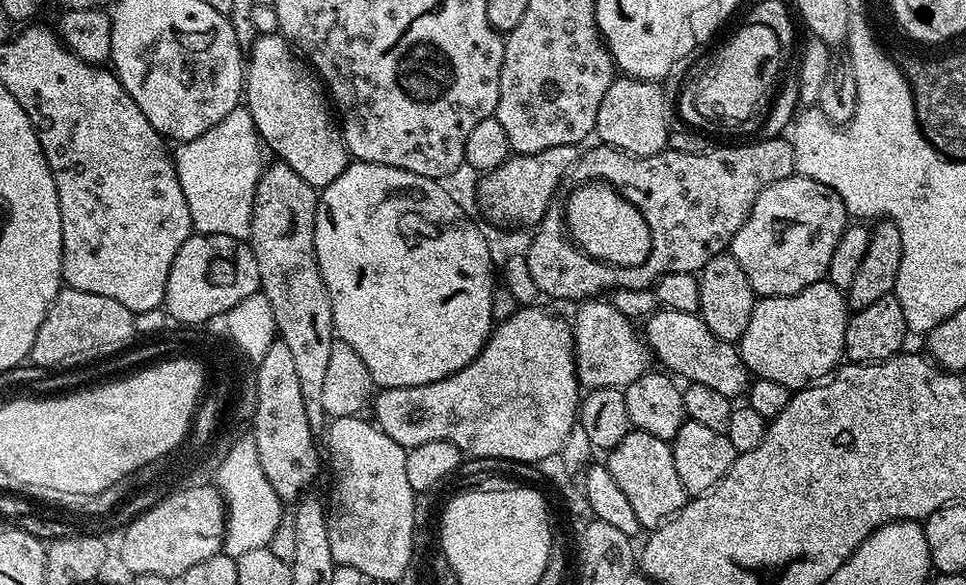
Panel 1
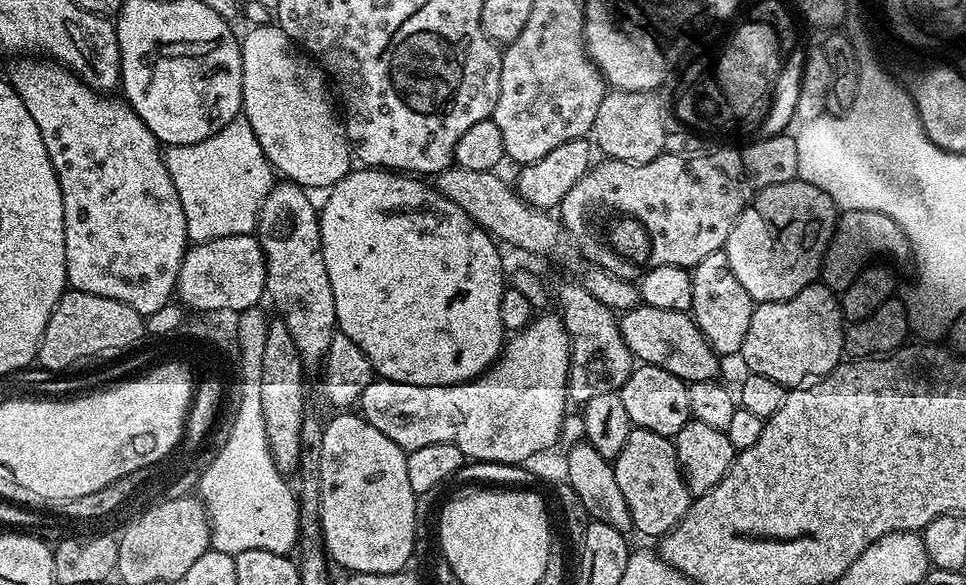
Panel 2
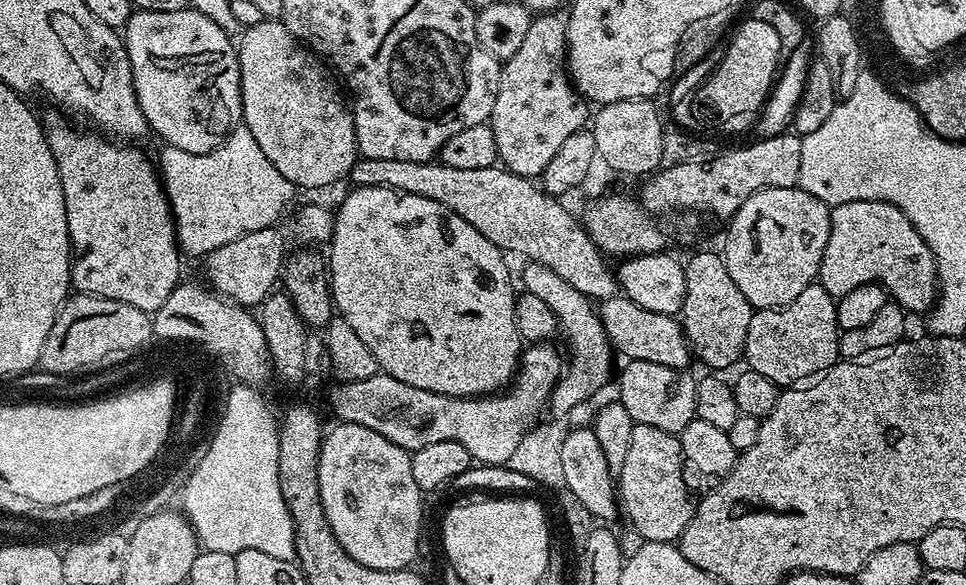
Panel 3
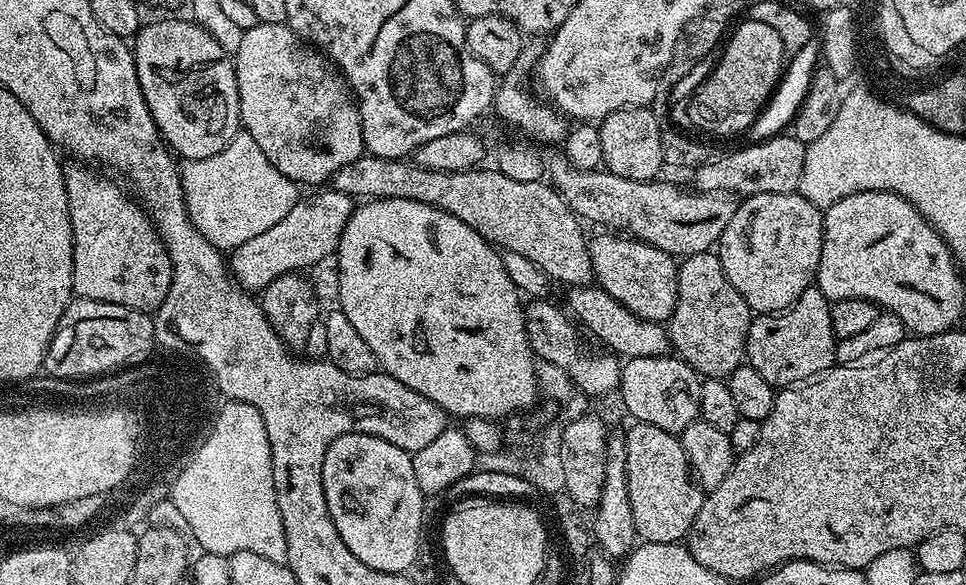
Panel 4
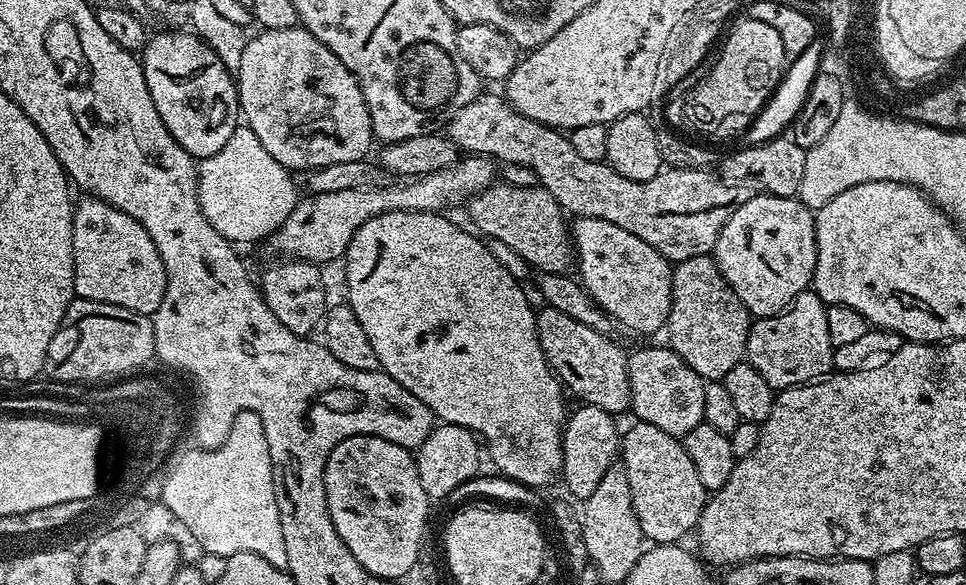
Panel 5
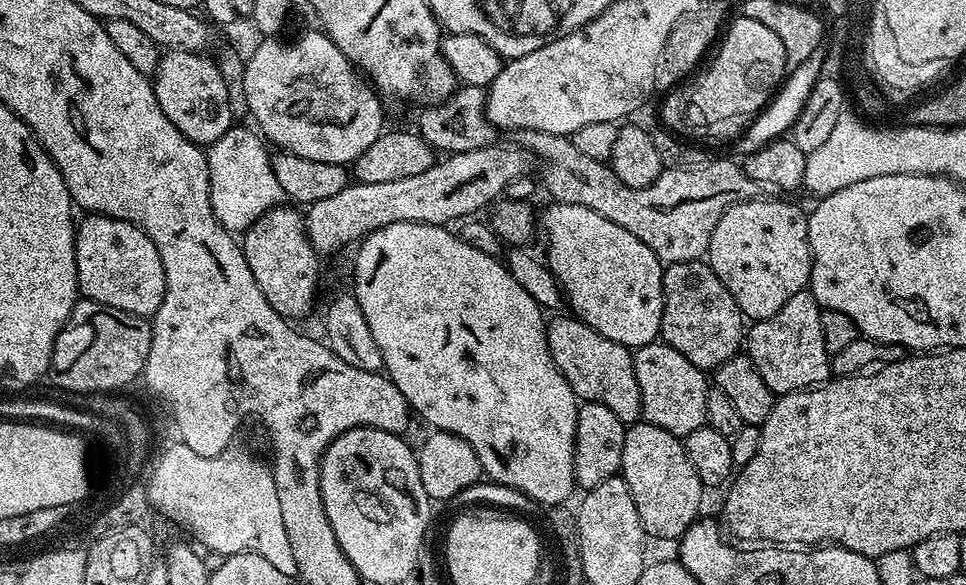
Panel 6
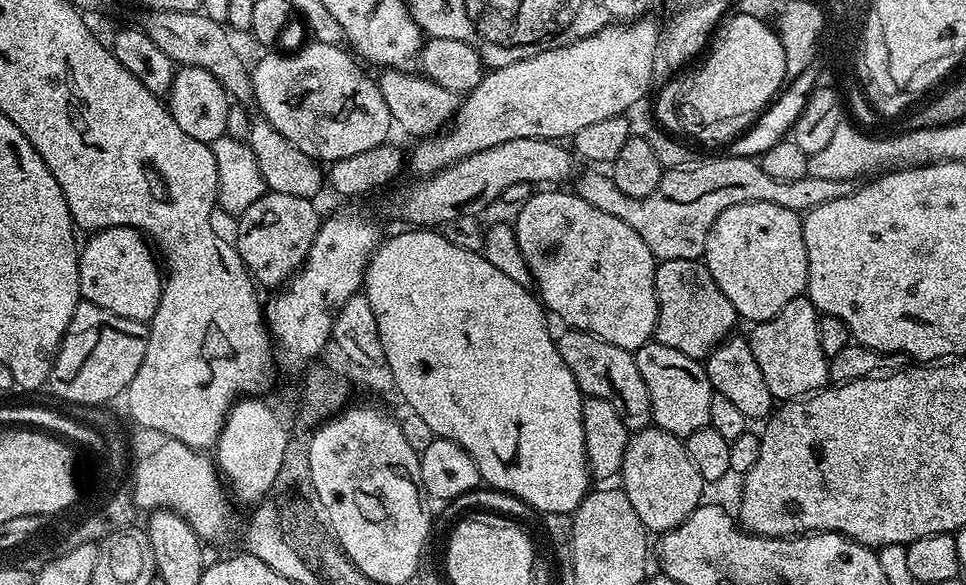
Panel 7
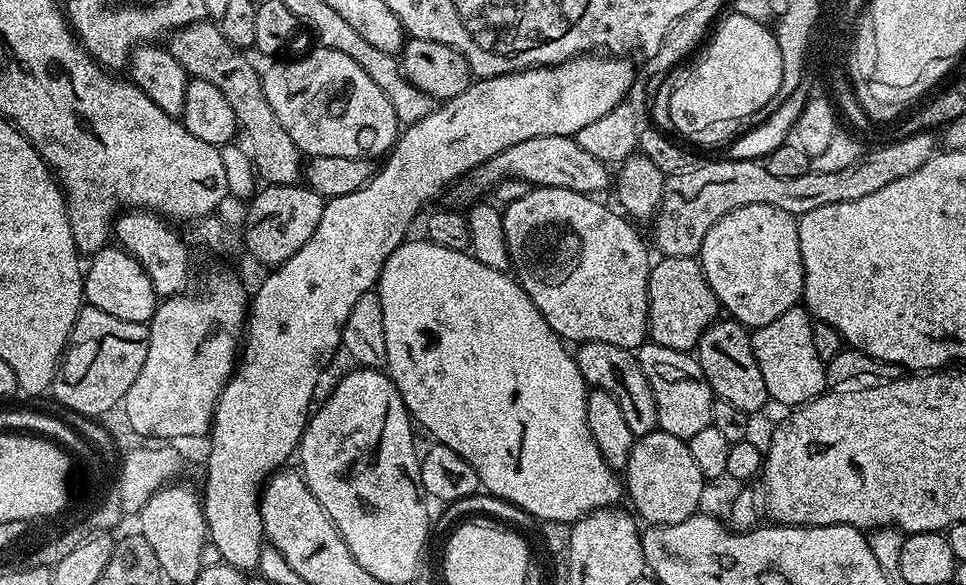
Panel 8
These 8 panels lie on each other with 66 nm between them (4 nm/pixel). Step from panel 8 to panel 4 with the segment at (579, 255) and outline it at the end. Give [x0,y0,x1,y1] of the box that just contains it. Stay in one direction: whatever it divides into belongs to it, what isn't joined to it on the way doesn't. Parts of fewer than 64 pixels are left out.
[588,234,678,322]

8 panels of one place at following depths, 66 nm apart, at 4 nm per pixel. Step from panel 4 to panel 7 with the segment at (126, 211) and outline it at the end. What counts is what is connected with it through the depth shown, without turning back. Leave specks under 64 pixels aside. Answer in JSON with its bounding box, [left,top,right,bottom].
[78,226,162,322]

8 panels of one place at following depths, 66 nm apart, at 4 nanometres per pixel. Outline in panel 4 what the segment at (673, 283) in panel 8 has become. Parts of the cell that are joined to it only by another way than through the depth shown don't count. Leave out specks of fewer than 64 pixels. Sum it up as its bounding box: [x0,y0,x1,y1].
[666,250,754,380]

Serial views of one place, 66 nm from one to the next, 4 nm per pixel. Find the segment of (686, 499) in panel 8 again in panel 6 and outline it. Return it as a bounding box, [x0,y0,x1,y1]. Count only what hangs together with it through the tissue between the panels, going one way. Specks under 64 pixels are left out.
[620,422,706,541]

